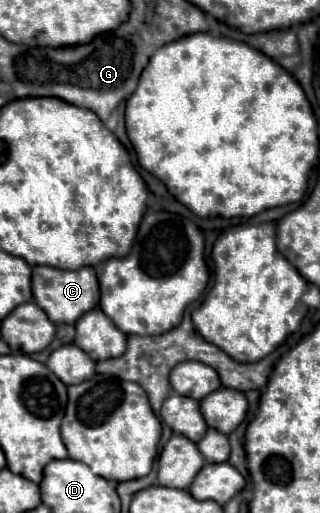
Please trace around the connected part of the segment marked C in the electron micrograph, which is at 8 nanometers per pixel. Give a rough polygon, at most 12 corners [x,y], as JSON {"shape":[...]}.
{"shape":[[32,267],[34,301],[52,323],[98,307],[94,267]]}

